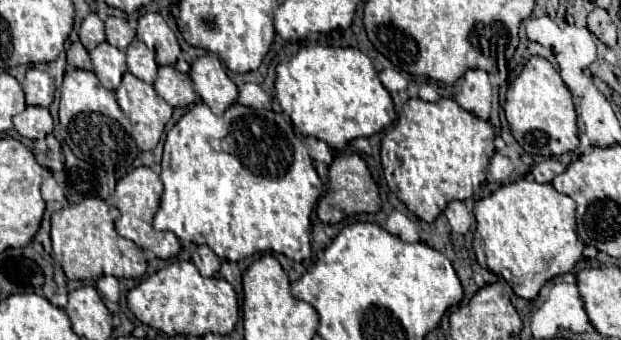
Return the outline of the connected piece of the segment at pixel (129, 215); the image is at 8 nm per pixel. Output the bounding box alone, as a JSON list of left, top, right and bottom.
[110,166,180,258]

